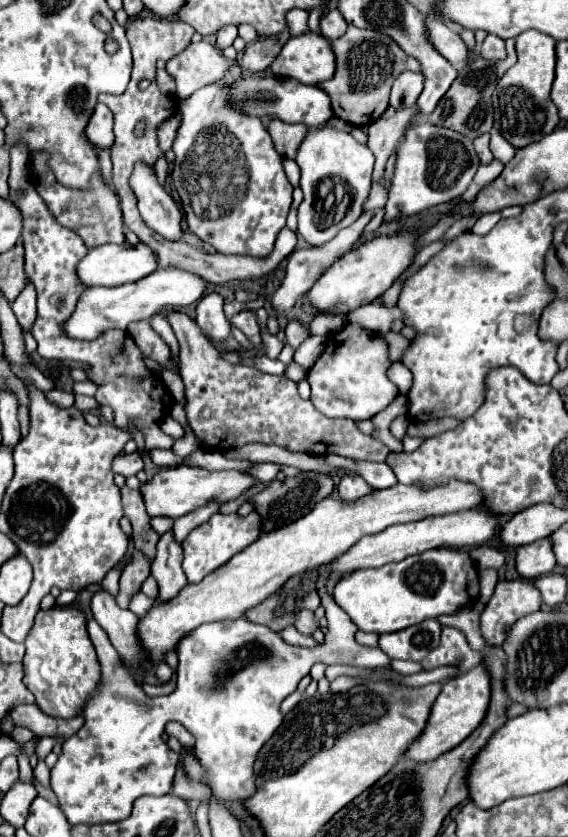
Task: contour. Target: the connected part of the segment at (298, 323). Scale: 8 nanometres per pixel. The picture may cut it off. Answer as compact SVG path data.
M292 318L292 320L288 320L288 326L286 326L286 338L288 338L288 344L292 346L292 344L296 344L296 348L310 336L310 332L308 332L308 324L304 324L302 320L298 320L298 318Z

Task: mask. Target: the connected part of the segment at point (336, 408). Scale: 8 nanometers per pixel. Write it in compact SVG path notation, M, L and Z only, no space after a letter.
M346 324L342 330L328 336L324 350L314 366L308 370L308 384L312 388L312 404L328 418L352 418L368 420L382 412L396 396L398 388L388 380L388 368L392 360L388 356L388 344L360 324Z

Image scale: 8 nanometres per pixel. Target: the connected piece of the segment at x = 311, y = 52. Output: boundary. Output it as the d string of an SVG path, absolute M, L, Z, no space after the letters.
M302 34L290 38L272 62L274 76L294 78L302 84L318 84L330 80L336 70L330 42L320 34Z

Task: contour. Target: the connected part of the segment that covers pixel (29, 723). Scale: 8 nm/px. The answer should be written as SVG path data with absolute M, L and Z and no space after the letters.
M36 704L16 706L16 708L12 708L10 716L12 716L16 726L30 728L38 738L52 736L52 738L64 738L66 740L66 738L74 736L82 728L82 724L84 724L82 716L76 716L72 720L52 718L52 716L44 714Z

